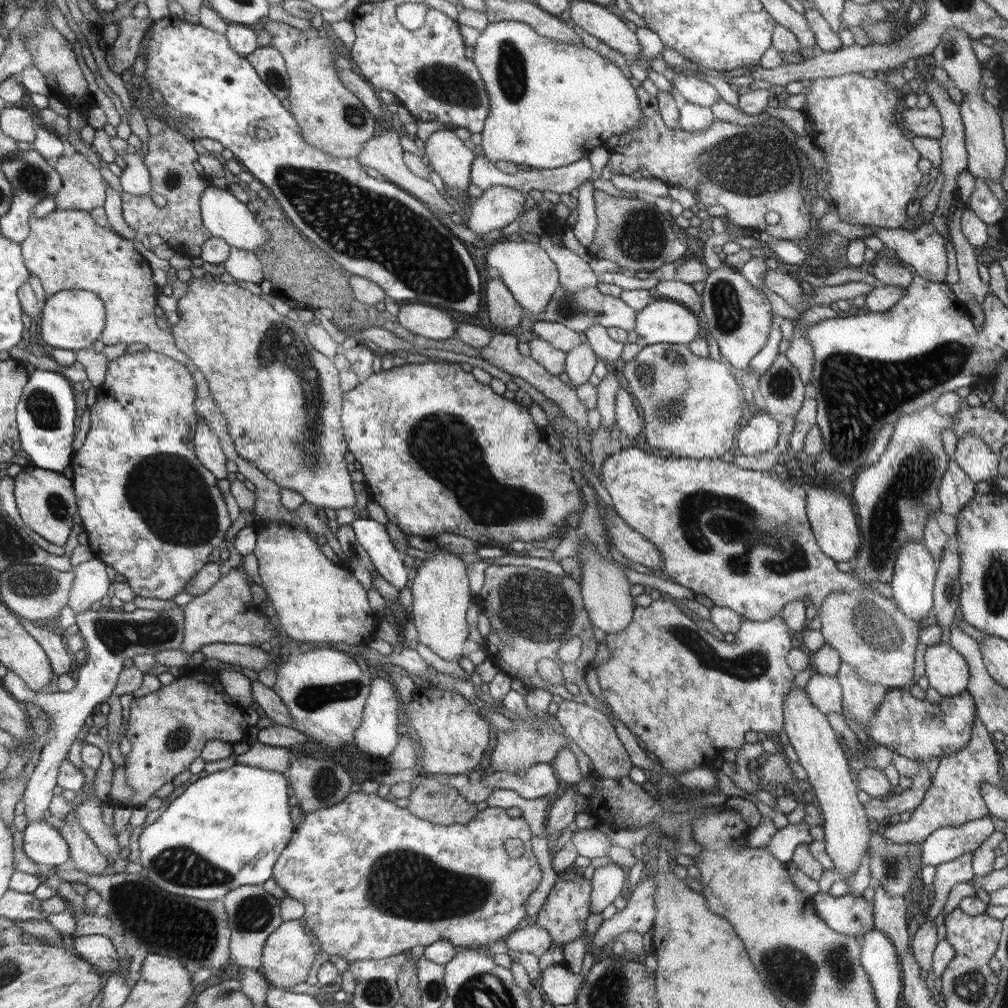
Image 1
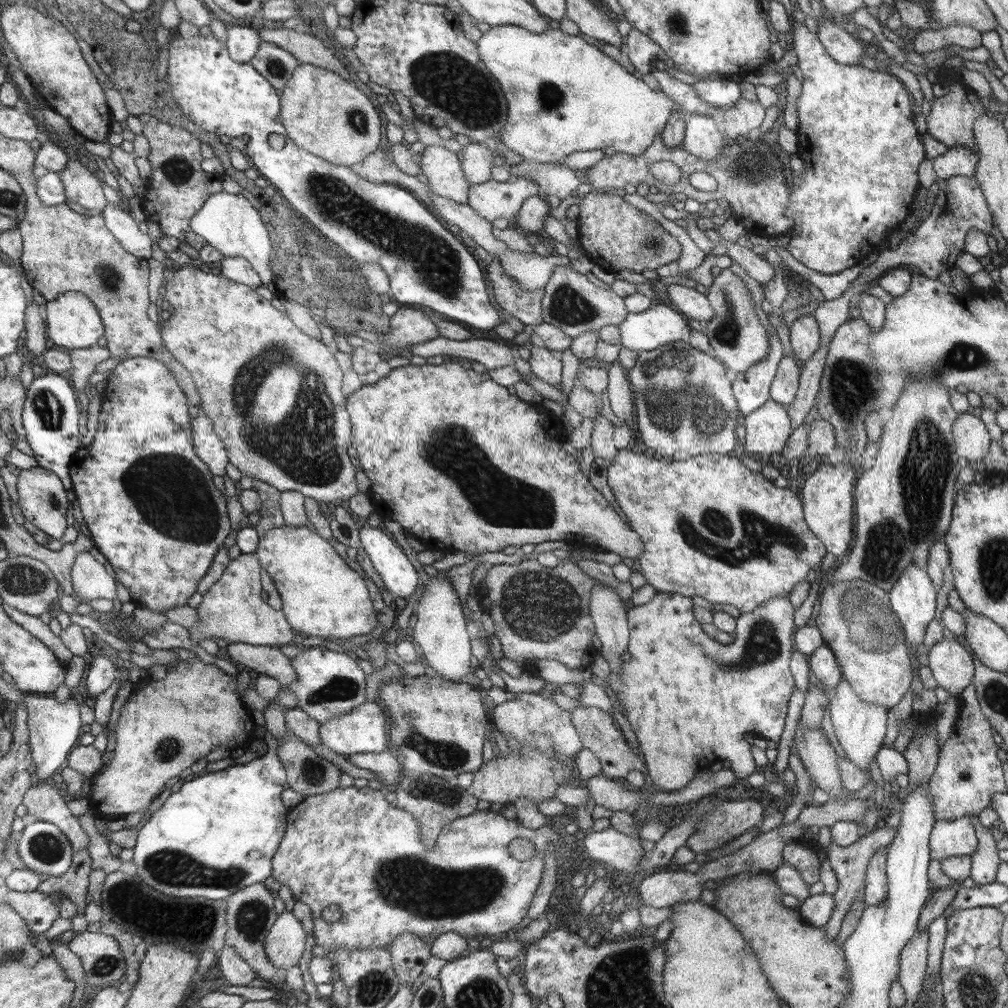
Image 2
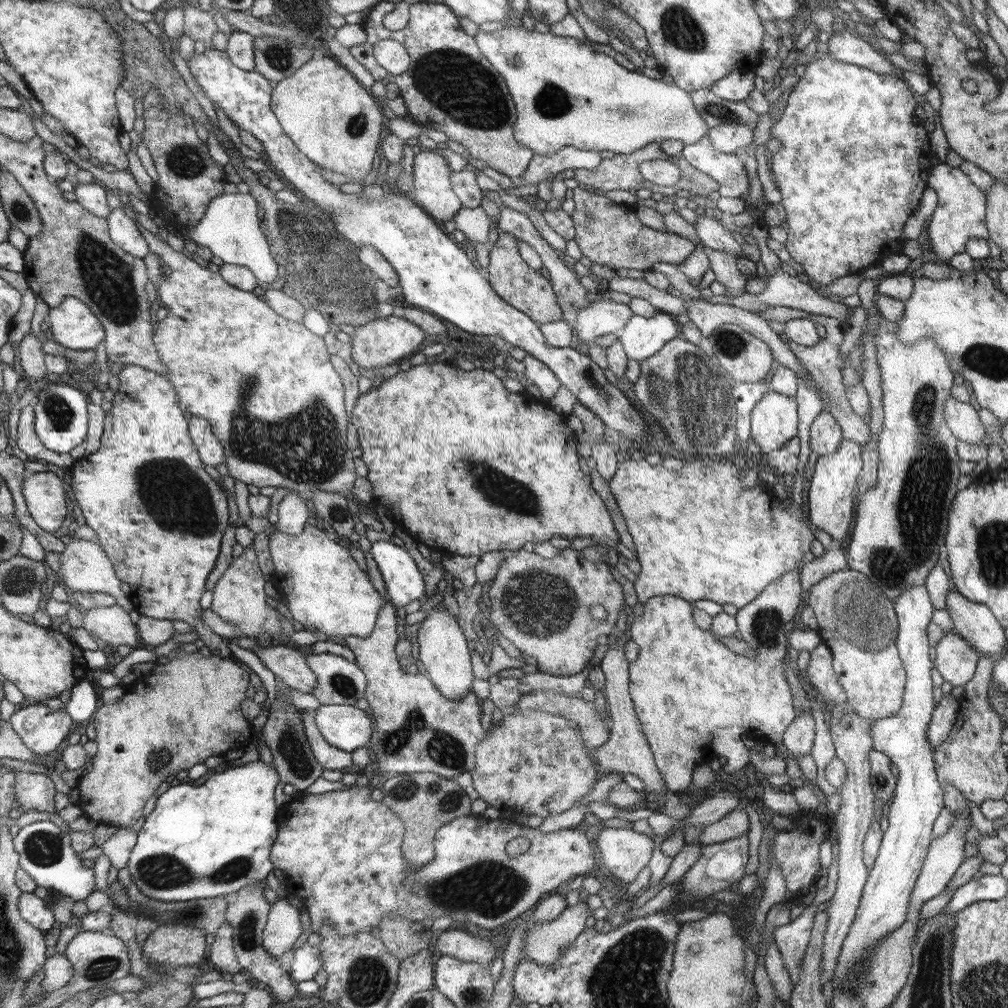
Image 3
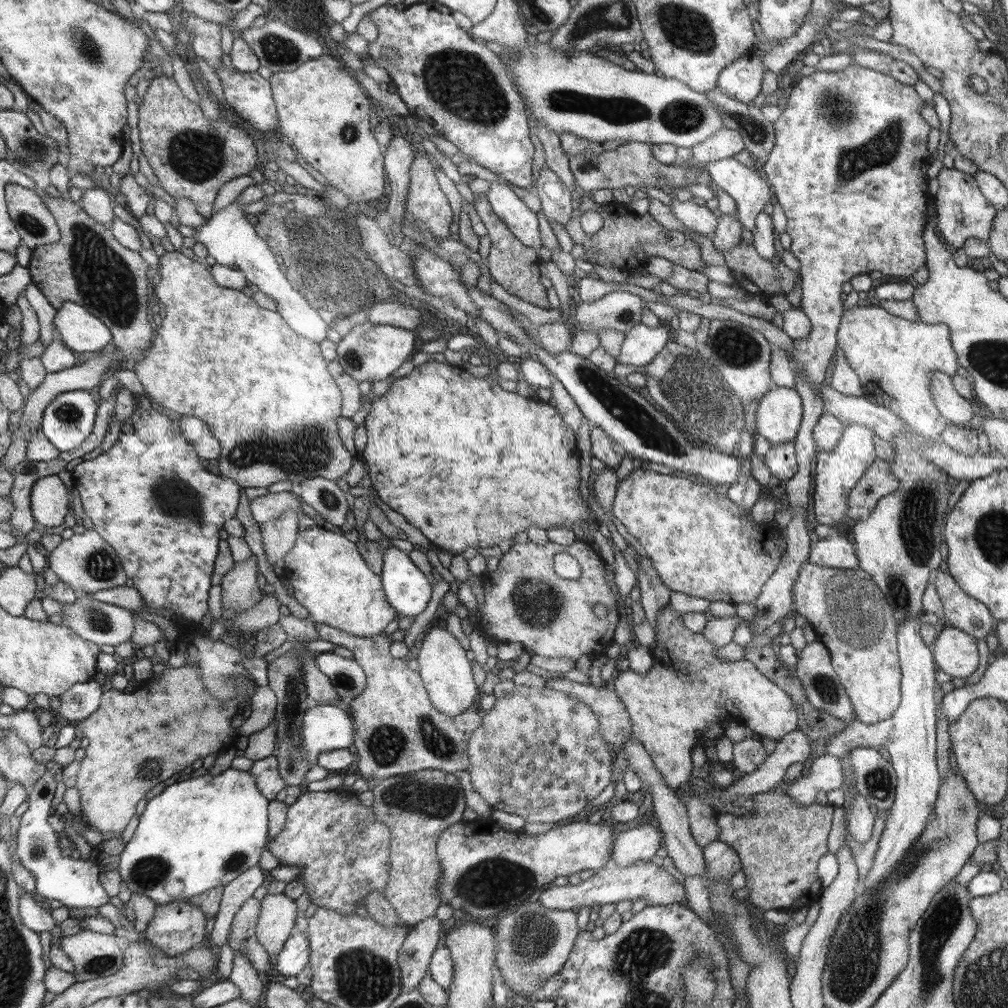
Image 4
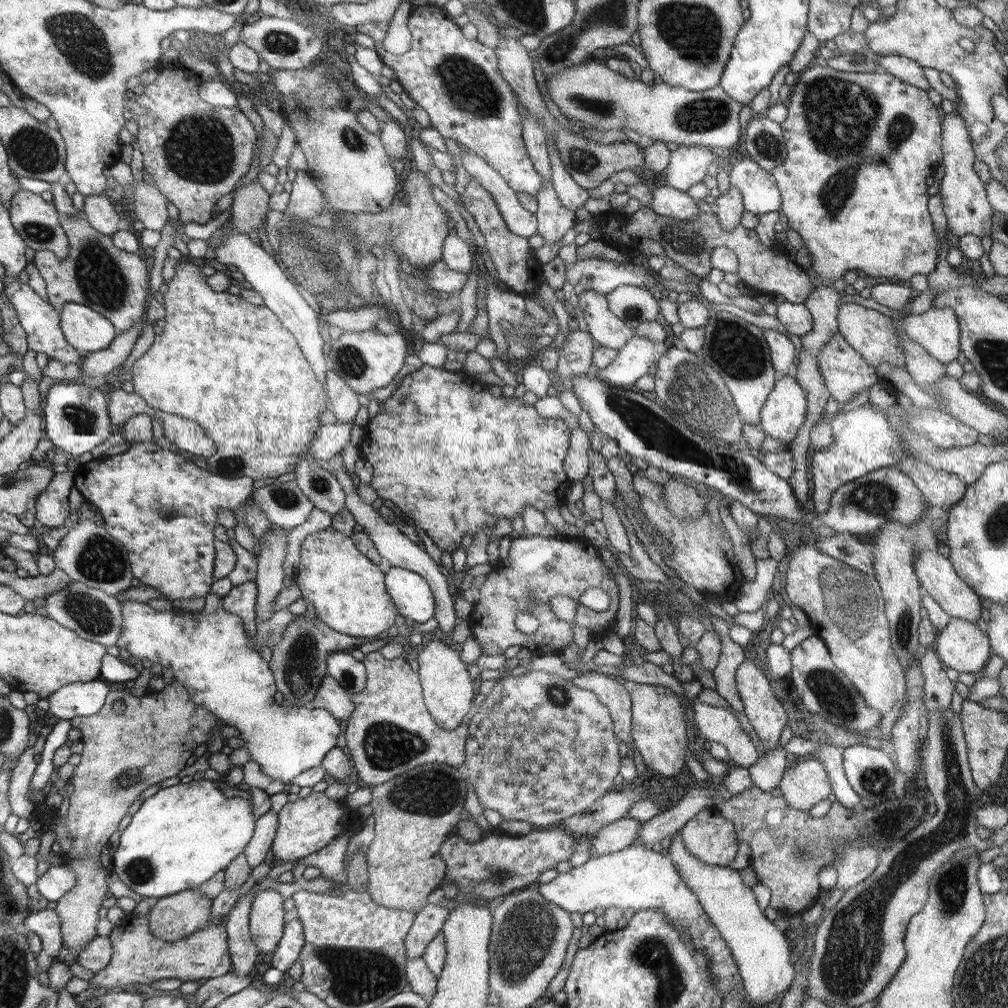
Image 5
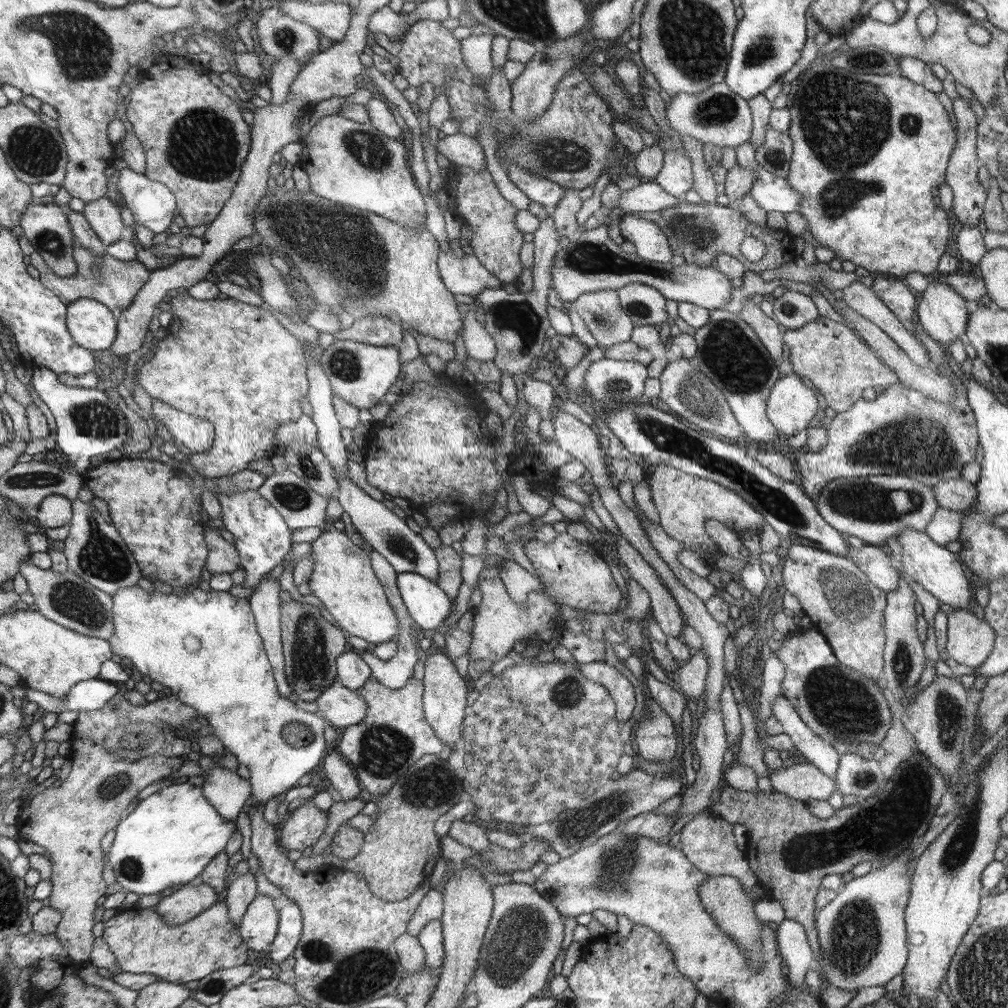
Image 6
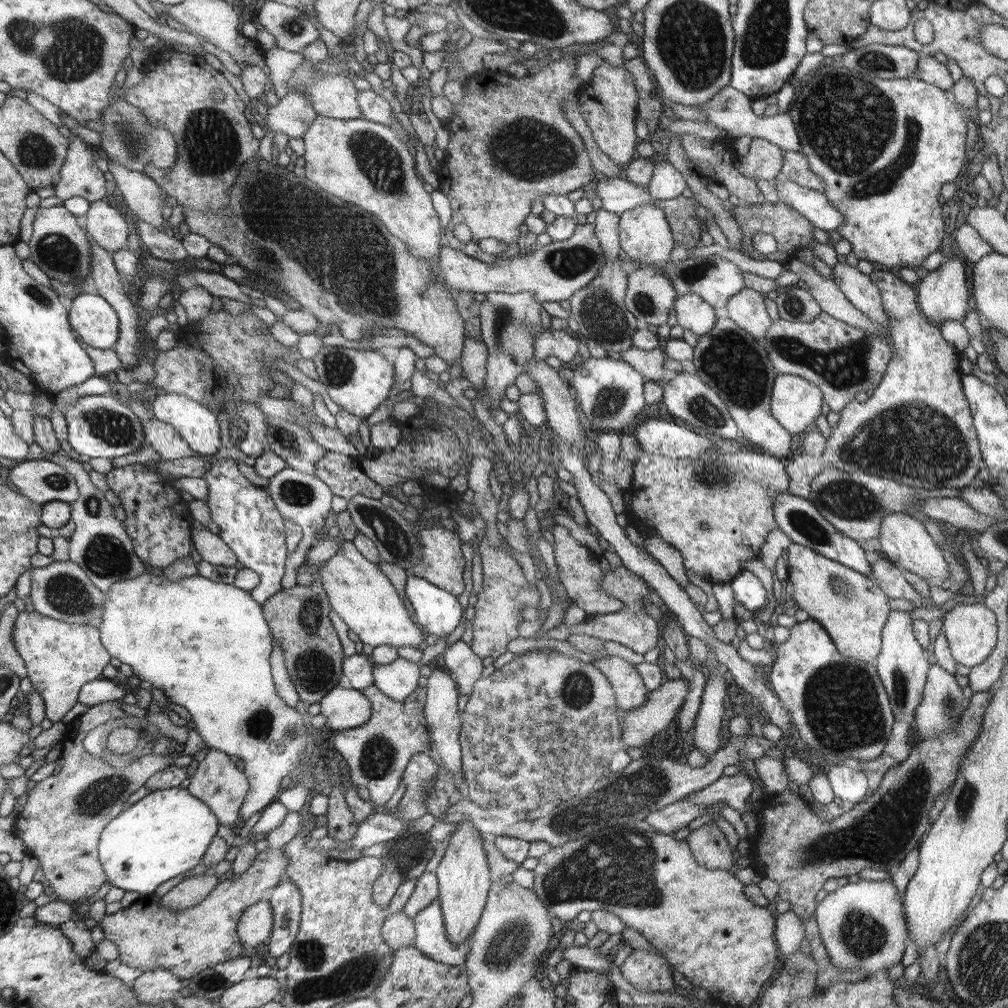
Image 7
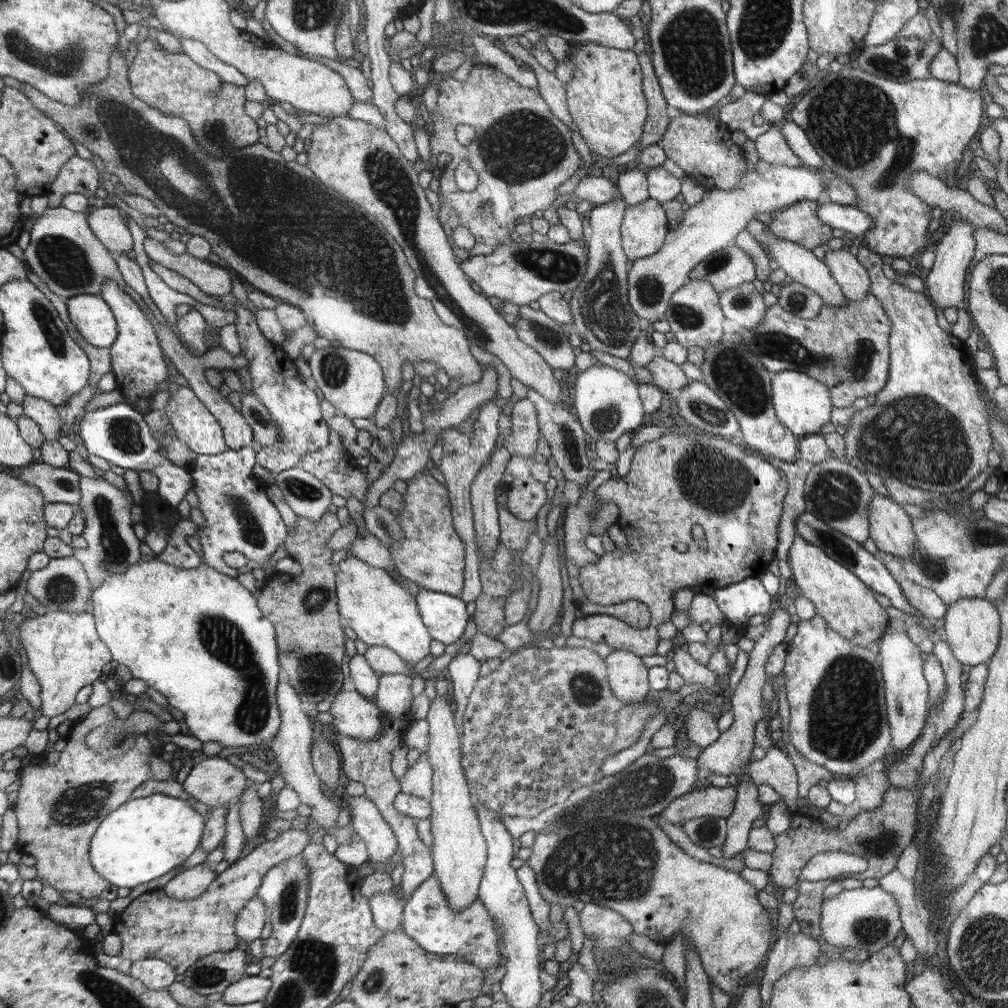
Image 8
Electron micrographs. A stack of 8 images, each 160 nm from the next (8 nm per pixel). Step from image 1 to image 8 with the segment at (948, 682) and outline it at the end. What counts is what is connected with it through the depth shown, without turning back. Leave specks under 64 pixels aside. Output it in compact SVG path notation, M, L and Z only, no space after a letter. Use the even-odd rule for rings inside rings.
M981 598L961 599L946 608L941 620L943 621L941 637L962 665L974 667L991 660L1000 638L1000 616L995 604Z

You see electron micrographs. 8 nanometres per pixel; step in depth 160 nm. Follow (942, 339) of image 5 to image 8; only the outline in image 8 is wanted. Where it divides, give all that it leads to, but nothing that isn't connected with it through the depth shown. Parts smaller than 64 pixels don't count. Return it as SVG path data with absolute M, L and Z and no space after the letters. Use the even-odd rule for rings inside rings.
M965 221L953 222L953 225L949 228L948 232L943 235L941 241L936 246L934 252L934 263L929 268L924 282L924 292L928 296L928 299L938 309L944 308L961 308L963 304L963 280L965 280L965 274L967 274L967 268L971 264L971 256L973 256L973 246L976 246L975 238L972 237L973 227L971 223L965 223Z

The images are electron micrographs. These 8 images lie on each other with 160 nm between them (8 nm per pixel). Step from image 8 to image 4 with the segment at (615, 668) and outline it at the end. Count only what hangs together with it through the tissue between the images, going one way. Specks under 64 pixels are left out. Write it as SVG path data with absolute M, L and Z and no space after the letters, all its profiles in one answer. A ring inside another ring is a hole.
M548 679L544 688L560 691L585 705L596 715L600 735L605 743L620 750L620 746L631 736L629 717L624 704L617 699L608 684L593 687L590 683L571 682L567 679Z

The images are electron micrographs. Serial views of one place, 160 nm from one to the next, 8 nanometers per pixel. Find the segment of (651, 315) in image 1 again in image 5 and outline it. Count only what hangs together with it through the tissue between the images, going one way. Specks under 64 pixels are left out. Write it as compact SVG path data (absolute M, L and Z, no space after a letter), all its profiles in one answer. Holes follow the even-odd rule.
M631 335L625 344L616 350L615 359L598 373L608 385L632 388L633 382L647 374L655 363L653 341L643 335Z

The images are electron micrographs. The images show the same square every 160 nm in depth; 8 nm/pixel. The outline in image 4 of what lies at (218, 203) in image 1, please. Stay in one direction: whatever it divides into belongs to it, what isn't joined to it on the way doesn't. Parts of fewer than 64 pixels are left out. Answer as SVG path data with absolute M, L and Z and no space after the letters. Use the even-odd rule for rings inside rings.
M247 186L233 202L215 213L205 226L199 227L199 231L196 232L196 242L204 244L217 263L241 271L245 275L247 284L255 284L259 291L269 295L276 304L276 312L281 314L284 321L298 335L319 343L325 338L328 324L321 319L316 308L305 302L306 299L289 286L289 282L285 280L285 275L280 270L280 265L275 262L275 256L269 252L268 244L265 244L258 232L253 230L253 226L245 218L245 212L241 210L241 206L257 202L261 196L263 192L259 187Z

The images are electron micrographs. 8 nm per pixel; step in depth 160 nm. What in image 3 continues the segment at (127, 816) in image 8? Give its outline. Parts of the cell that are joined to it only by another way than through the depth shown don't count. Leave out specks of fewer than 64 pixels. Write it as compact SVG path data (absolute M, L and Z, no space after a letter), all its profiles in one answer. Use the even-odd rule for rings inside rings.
M259 760L212 773L202 785L179 783L161 796L141 830L128 862L132 881L145 897L167 902L195 898L219 898L244 886L263 883L273 870L271 849L277 836L277 805L274 790L280 781L272 763Z

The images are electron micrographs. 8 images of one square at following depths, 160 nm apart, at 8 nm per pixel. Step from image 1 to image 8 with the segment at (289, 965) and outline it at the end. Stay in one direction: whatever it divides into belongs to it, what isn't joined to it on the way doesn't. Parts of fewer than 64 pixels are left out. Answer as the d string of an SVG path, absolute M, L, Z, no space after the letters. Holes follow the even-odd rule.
M255 896L240 910L240 914L236 917L236 936L247 940L247 942L257 940L266 918L267 908L265 908L264 902Z

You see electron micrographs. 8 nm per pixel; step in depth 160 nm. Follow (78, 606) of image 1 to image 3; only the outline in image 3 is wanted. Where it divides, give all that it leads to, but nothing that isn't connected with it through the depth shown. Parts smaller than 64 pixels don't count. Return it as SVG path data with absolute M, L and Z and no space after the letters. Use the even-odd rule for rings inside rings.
M72 539L66 545L65 553L61 557L61 573L57 579L63 583L72 592L93 592L103 593L115 596L115 603L121 606L123 610L130 612L135 610L133 602L129 598L129 594L123 592L123 582L117 577L115 568L107 553L99 543L98 545L89 540Z

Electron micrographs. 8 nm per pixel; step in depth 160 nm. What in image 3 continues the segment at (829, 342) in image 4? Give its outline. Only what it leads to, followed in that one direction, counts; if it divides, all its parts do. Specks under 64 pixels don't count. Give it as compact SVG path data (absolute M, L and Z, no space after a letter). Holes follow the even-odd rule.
M829 54L811 59L804 66L804 74L797 80L795 86L792 87L792 92L787 96L787 104L779 121L769 129L771 139L781 142L781 149L771 154L768 169L771 169L770 174L775 177L774 184L780 192L780 205L785 209L787 236L783 246L788 251L789 258L803 268L809 281L813 280L824 287L839 276L855 275L860 273L865 266L879 265L884 258L902 252L899 234L901 234L903 222L917 210L921 192L925 190L925 180L928 180L927 174L921 174L921 172L929 170L931 166L929 158L932 157L932 153L929 146L929 132L923 130L919 120L913 118L915 106L917 106L913 100L913 94L907 88L907 84L899 80L899 77L876 74L875 71L867 70L865 67L839 62ZM793 569L789 573L785 573L783 577L777 578L777 581L767 586L761 595L757 596L757 599L749 602L749 605L743 606L736 612L736 627L741 636L741 641L745 643L754 652L754 657L750 659L747 656L735 655L731 652L731 649L727 650L725 646L715 640L713 633L708 630L700 630L693 624L692 612L693 604L685 601L684 599L677 598L677 596L669 596L669 594L663 594L663 596L649 598L648 602L643 604L644 608L641 612L641 616L634 617L630 624L627 626L629 631L629 639L637 645L637 658L633 662L628 662L628 694L632 700L633 710L636 711L636 717L639 719L642 733L650 746L654 763L657 767L657 772L660 773L661 780L664 785L673 792L683 791L689 786L689 774L694 772L695 766L702 765L703 763L714 764L716 758L719 756L725 756L726 764L724 770L731 774L737 770L741 770L747 766L750 762L750 756L748 749L743 745L742 738L753 738L764 740L766 743L773 745L781 743L781 738L784 738L783 732L791 724L795 718L793 714L793 706L791 706L791 694L790 686L786 681L786 676L783 674L783 668L781 668L781 660L785 658L785 652L787 652L787 638L785 638L785 630L783 626L787 622L791 623L791 618L795 616L797 612L797 606L801 603L801 582L799 569Z

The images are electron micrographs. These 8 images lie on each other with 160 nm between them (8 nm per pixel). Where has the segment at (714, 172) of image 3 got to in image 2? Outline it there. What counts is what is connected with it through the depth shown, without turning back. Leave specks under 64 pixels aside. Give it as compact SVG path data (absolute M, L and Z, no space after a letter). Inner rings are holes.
M691 114L684 122L684 136L681 148L695 156L697 160L711 162L715 160L725 141L716 129L716 118Z

